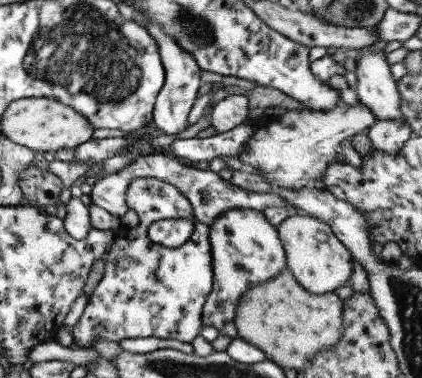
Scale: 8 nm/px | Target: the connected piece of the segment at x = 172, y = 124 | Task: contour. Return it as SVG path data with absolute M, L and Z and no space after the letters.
M153 19L141 21L141 26L147 30L147 34L155 40L158 47L161 65L163 65L164 82L161 90L155 96L153 110L151 112L152 123L150 129L160 134L175 134L187 127L187 114L195 102L197 88L201 84L199 79L200 68L189 52L180 48L172 36L161 31L161 27Z

